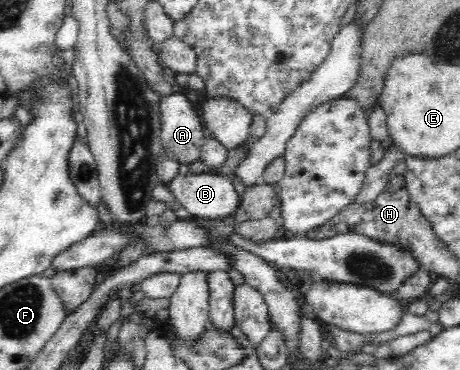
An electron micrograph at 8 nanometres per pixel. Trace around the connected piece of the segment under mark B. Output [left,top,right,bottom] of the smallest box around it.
[166,173,240,220]

